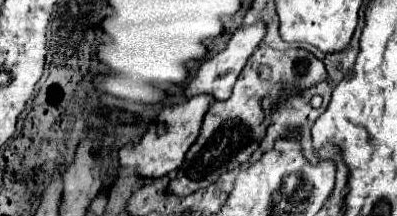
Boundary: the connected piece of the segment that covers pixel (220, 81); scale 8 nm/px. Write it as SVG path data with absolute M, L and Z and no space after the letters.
M254 23L246 29L238 29L232 39L228 41L228 45L224 47L224 51L220 51L218 55L210 57L210 59L204 59L196 71L196 75L188 81L186 89L184 89L184 95L190 99L192 95L200 95L200 93L208 93L214 97L214 101L226 101L230 95L232 95L232 87L240 75L240 71L244 69L248 57L258 49L258 45L262 43L266 35L266 27L262 23Z

